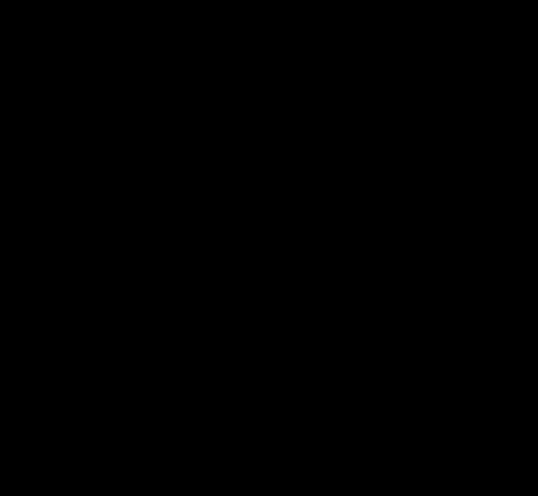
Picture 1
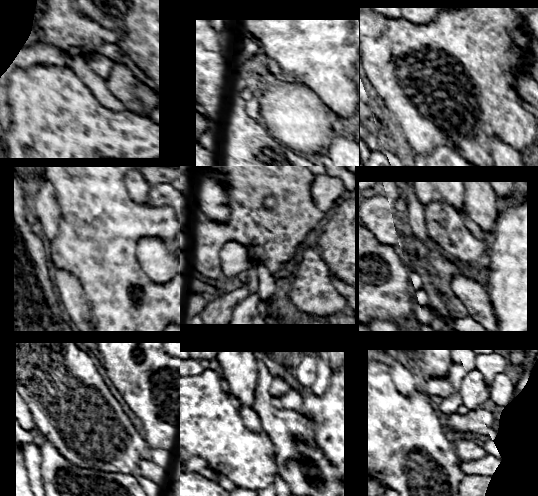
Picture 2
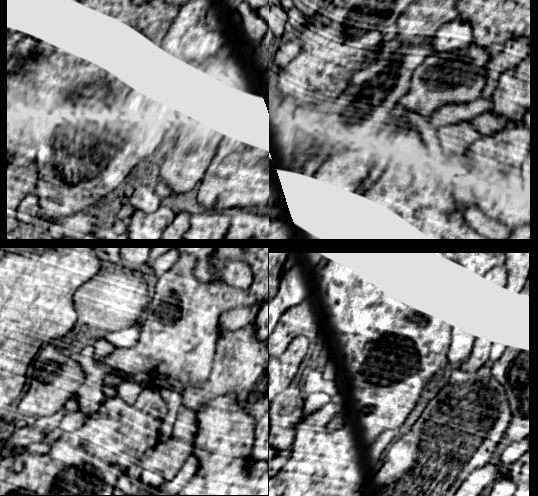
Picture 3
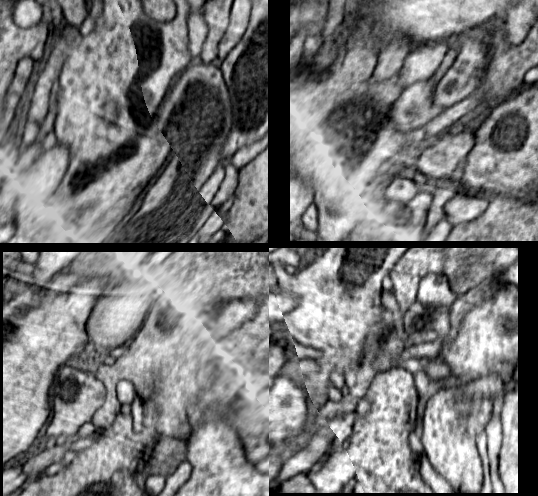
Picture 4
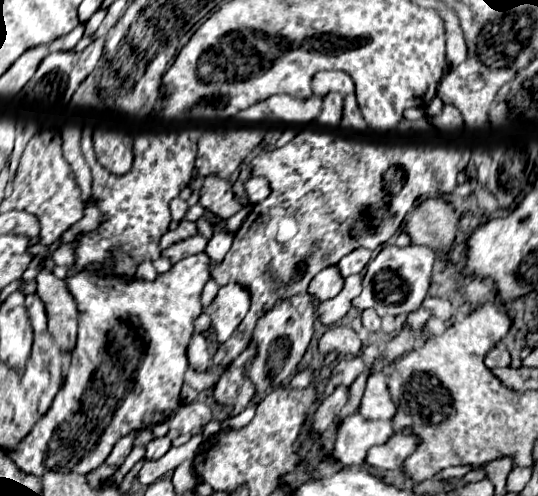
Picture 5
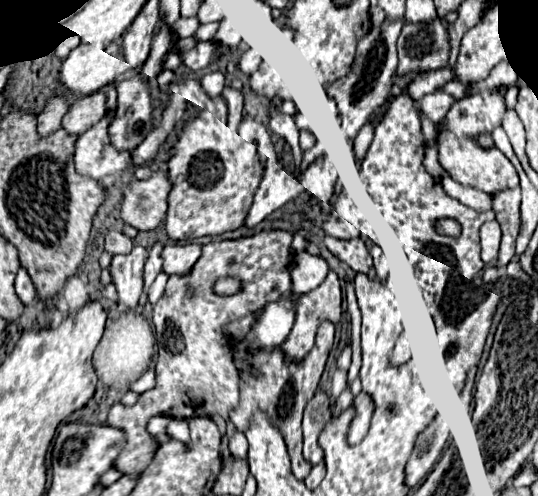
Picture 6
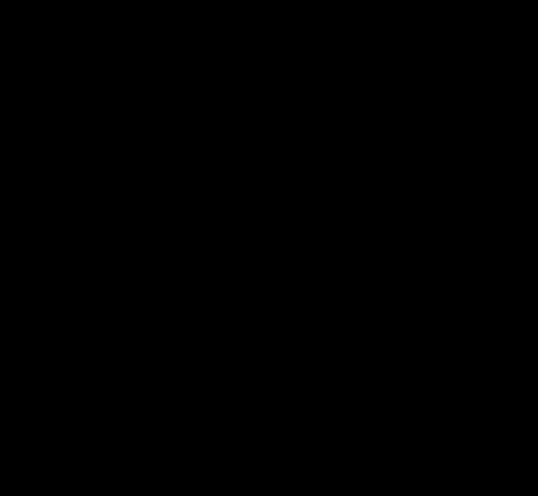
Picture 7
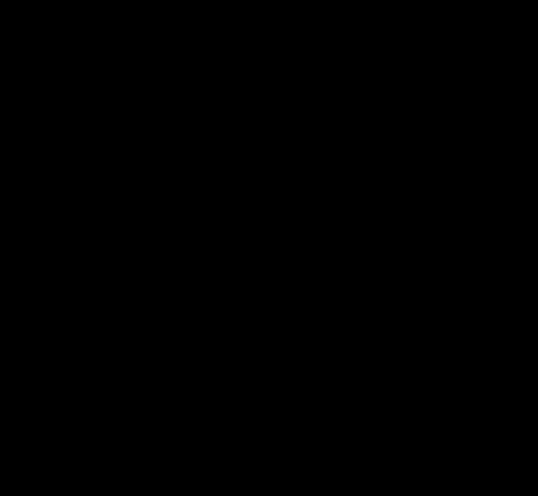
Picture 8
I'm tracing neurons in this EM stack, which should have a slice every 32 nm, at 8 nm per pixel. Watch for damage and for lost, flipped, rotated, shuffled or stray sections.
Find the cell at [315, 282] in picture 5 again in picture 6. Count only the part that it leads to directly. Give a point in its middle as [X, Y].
[180, 259]

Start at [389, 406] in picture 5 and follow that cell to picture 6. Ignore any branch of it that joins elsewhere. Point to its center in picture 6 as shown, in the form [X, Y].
[97, 159]

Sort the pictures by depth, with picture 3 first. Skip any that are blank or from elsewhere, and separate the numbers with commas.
3, 6, 2, 4, 5

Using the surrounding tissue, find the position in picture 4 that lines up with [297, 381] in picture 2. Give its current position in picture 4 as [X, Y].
[320, 375]

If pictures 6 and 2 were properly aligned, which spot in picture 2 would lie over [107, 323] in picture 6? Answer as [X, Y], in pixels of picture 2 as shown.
[330, 115]

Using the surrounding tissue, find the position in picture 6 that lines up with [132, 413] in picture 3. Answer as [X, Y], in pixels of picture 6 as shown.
[190, 447]

